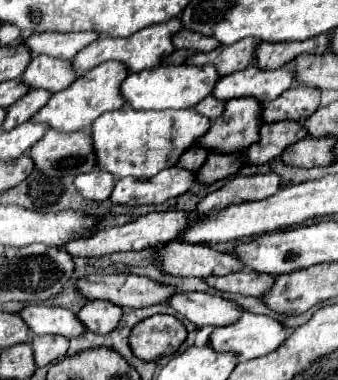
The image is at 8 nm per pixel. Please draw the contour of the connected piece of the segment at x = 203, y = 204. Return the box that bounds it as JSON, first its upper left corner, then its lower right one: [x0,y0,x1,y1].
[198,174,282,214]

